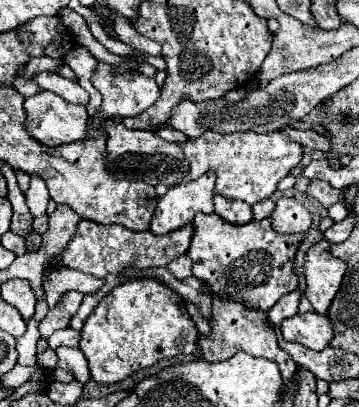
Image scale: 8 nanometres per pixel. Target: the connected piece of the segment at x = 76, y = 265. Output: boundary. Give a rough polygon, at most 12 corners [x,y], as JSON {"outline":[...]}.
{"outline":[[79,220],[49,270],[95,278],[167,266],[193,236]]}

